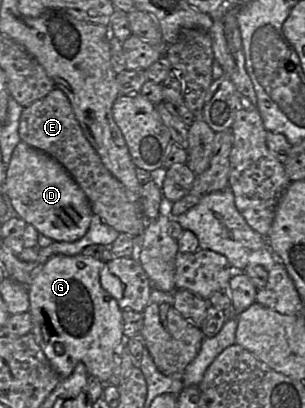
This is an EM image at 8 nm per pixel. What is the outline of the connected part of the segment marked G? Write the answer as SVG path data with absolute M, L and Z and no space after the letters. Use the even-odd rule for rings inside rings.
M56 254L40 265L29 286L29 312L31 332L60 379L67 378L78 362L82 362L89 375L108 383L117 364L117 350L125 341L122 309L100 284L100 259L83 254L67 256ZM46 320L53 327L49 341L44 341L42 328ZM62 343L64 352L55 352L54 345Z

